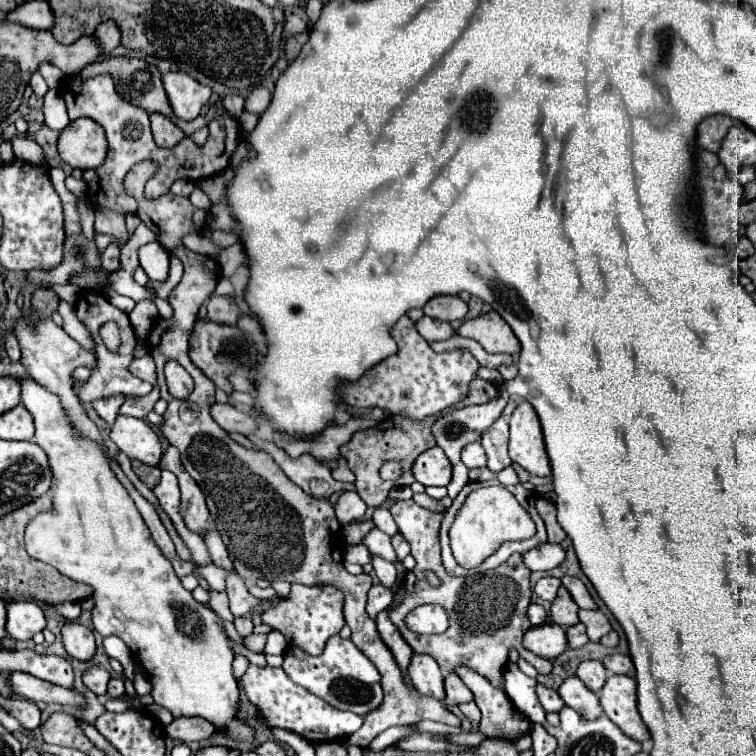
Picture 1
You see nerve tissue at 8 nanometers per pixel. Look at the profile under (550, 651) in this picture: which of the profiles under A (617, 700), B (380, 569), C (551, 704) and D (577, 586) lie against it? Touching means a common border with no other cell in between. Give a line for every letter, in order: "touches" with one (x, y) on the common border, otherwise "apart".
A: apart
B: apart
C: apart
D: apart

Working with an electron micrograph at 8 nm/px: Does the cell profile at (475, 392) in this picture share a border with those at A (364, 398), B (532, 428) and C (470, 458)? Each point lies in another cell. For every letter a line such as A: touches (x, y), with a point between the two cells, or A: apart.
A: touches (467, 393)
B: apart
C: apart

